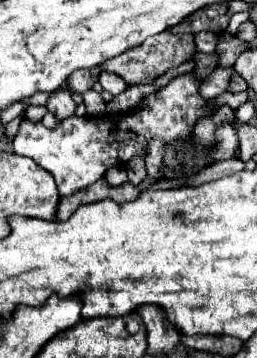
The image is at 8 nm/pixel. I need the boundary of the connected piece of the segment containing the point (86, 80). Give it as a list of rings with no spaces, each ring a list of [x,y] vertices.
[[[92,67],[90,71],[74,71],[74,75],[70,75],[70,79],[68,79],[70,91],[86,93],[88,89],[92,89],[92,85],[96,83],[100,73],[102,73],[102,67]]]

